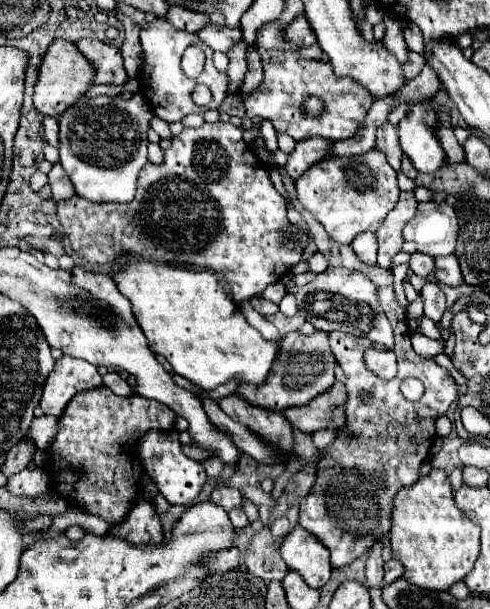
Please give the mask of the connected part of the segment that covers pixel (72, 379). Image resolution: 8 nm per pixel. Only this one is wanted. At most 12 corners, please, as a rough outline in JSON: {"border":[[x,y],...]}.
{"border":[[56,360],[40,408],[60,416],[74,394],[98,388],[96,366]]}

